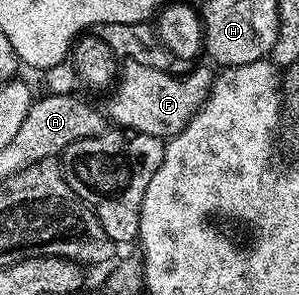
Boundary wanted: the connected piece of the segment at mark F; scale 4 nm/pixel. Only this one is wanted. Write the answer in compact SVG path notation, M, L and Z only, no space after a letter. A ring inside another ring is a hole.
M125 63L117 83L118 91L110 102L108 118L111 123L119 122L119 127L135 134L151 134L154 138L169 140L185 128L192 116L205 102L216 77L209 65L177 78L174 72L144 68L144 64Z

